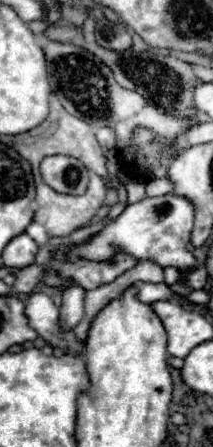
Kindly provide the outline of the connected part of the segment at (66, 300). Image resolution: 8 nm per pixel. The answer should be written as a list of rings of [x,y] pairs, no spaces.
[[[70,283],[64,289],[62,307],[60,307],[60,325],[64,329],[76,327],[80,323],[80,319],[84,317],[84,307],[82,307],[84,295],[86,295],[86,291],[76,283]]]

